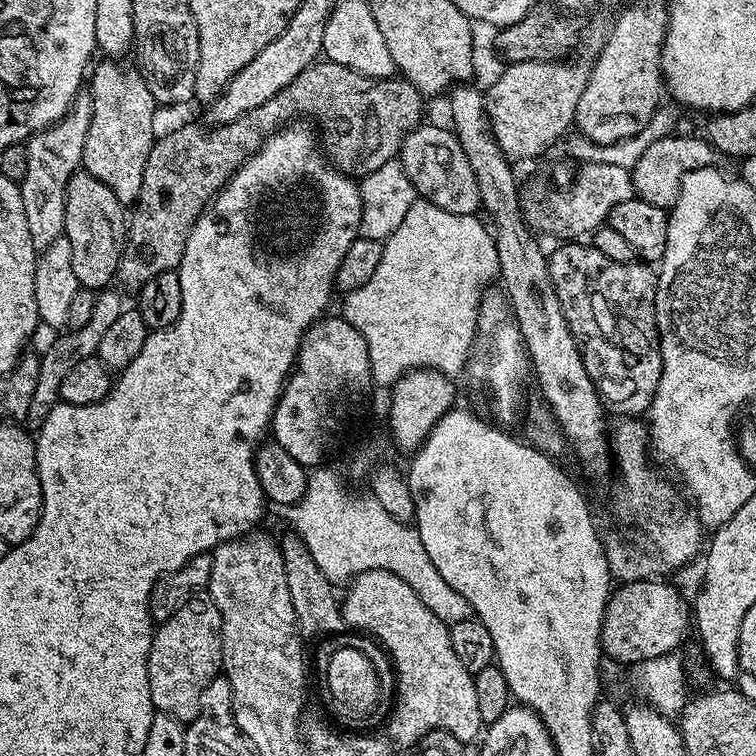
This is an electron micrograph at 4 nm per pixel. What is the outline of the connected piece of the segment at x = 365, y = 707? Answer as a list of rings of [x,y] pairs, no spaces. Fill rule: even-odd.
[[[337,634],[317,644],[320,696],[335,723],[352,734],[371,733],[380,723],[381,727],[394,708],[394,669],[388,653],[367,634]]]

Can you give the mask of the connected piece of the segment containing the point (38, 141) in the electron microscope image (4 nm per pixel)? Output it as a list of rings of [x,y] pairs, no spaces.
[[[88,90],[81,91],[68,113],[58,123],[36,132],[26,141],[30,170],[26,170],[26,178],[19,181],[19,185],[22,210],[26,210],[26,226],[30,226],[30,238],[37,250],[48,248],[50,242],[65,235],[66,190],[70,178],[81,171],[84,163],[82,150],[86,146],[86,130],[90,130],[91,113],[92,95]]]

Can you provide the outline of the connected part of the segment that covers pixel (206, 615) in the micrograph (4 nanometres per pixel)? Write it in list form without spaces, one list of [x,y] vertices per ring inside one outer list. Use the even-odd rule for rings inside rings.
[[[208,598],[187,600],[170,619],[153,631],[148,677],[152,707],[156,712],[164,712],[181,722],[198,718],[200,699],[206,686],[210,686],[210,682],[214,682],[214,678],[222,672],[223,637],[222,614]]]

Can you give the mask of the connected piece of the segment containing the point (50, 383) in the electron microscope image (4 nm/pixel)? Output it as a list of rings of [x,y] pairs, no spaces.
[[[109,286],[103,290],[97,291],[96,292],[96,301],[94,302],[94,311],[92,313],[92,316],[90,317],[90,322],[86,322],[86,326],[82,326],[81,328],[74,328],[68,331],[65,331],[63,334],[65,336],[60,336],[57,338],[56,341],[53,342],[52,345],[49,346],[48,349],[45,350],[45,352],[42,352],[42,355],[40,356],[40,369],[38,370],[38,386],[37,388],[34,389],[34,398],[32,401],[30,401],[30,410],[28,411],[26,420],[29,425],[32,426],[38,426],[41,424],[42,421],[46,418],[46,414],[50,414],[50,410],[58,401],[60,400],[60,387],[62,386],[62,381],[66,379],[66,373],[69,372],[70,366],[74,366],[79,360],[82,358],[86,358],[87,356],[94,356],[99,353],[100,350],[100,343],[102,342],[102,338],[106,338],[106,330],[110,330],[110,326],[114,321],[118,318],[118,314],[122,314],[126,310],[126,304],[124,304],[124,300],[122,297],[119,296],[118,293],[115,292],[115,287]]]

